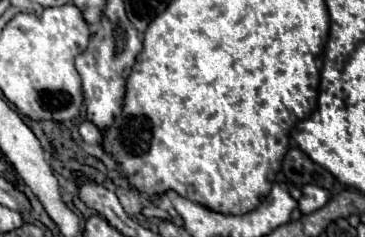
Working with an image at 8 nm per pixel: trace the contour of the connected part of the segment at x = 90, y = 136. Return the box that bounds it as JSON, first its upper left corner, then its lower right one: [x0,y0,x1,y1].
[79,119,101,145]

